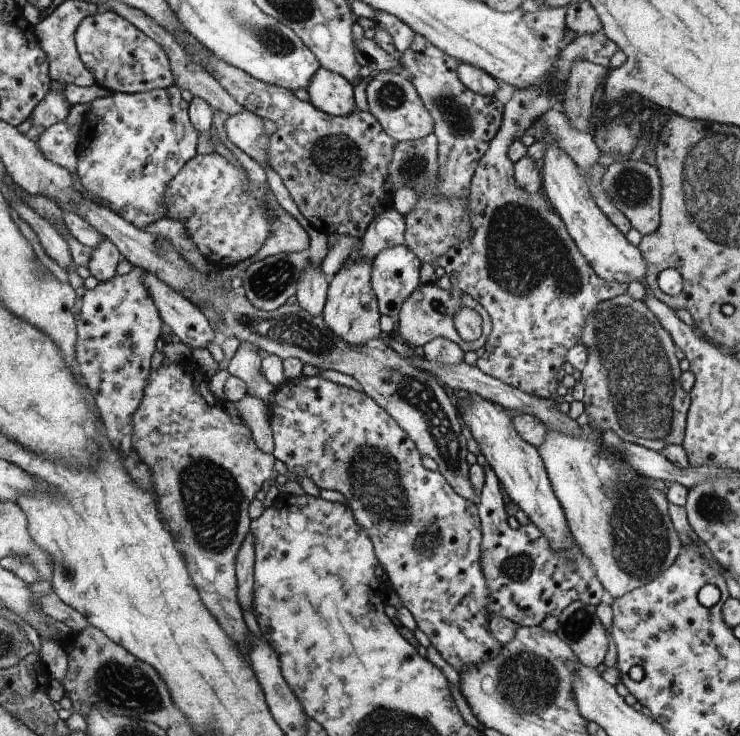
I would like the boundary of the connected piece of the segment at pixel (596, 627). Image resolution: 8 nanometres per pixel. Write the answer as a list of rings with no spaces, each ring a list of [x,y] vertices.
[[[574,601],[560,614],[555,633],[571,645],[584,667],[596,669],[608,652],[607,631],[598,618],[597,607]]]

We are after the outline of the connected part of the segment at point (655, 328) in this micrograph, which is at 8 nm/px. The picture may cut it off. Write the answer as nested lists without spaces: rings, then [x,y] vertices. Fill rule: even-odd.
[[[624,294],[618,295],[611,299],[603,301],[599,308],[587,318],[587,325],[583,328],[582,342],[588,349],[588,360],[584,370],[581,370],[581,377],[585,386],[585,394],[582,401],[584,404],[584,410],[588,414],[588,428],[587,430],[598,430],[602,433],[607,430],[615,432],[622,441],[630,441],[631,443],[652,449],[657,453],[660,453],[670,445],[682,445],[684,440],[684,428],[686,428],[686,412],[688,410],[688,391],[684,392],[680,388],[681,384],[674,384],[674,380],[678,382],[678,360],[676,360],[676,348],[674,348],[674,342],[672,342],[671,333],[666,332],[666,328],[663,323],[659,321],[659,317],[651,310],[646,301],[634,299],[632,296]]]

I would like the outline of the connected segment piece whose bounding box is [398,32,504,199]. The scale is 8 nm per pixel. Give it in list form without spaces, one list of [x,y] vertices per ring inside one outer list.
[[[415,32],[414,41],[401,53],[398,59],[402,74],[414,84],[434,119],[433,133],[439,142],[439,196],[466,199],[479,162],[503,124],[504,105],[495,95],[483,95],[467,87],[459,78],[459,62],[420,33]]]

